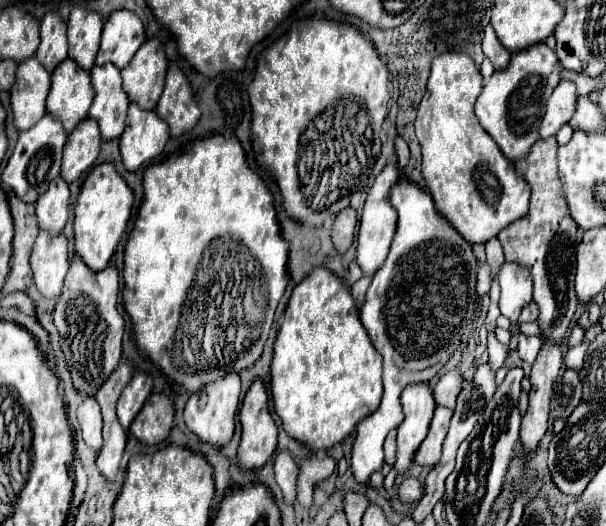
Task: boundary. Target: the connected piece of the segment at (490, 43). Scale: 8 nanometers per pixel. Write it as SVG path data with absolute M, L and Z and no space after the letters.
M491 25L485 27L483 53L485 53L485 57L493 63L495 69L503 69L503 67L507 67L507 63L509 63L509 59L511 59L511 53L499 43L499 39L497 39L497 35L495 35L495 31L493 31Z

